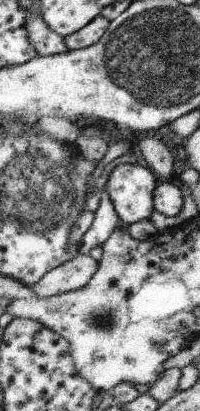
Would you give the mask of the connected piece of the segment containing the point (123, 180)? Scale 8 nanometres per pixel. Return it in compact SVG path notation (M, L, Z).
M123 163L110 171L106 189L120 219L128 225L148 220L153 207L153 191L160 180L149 167Z

